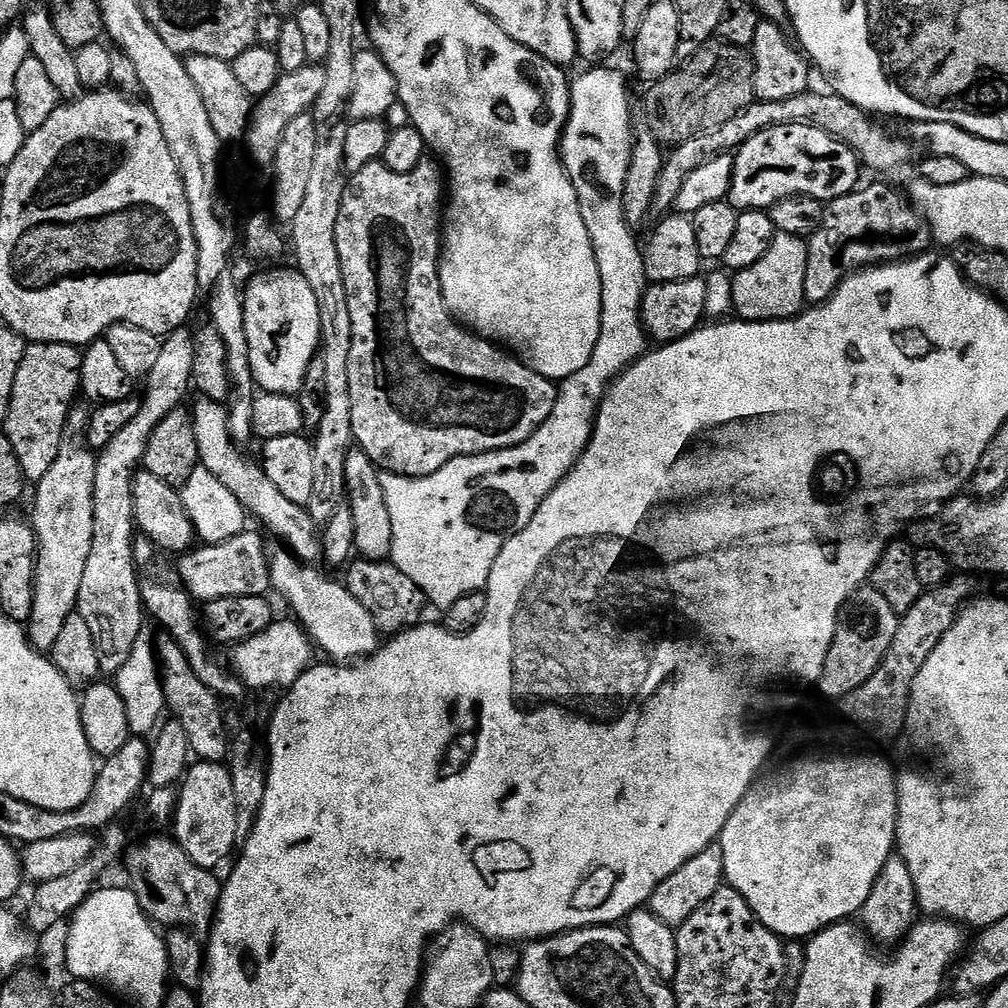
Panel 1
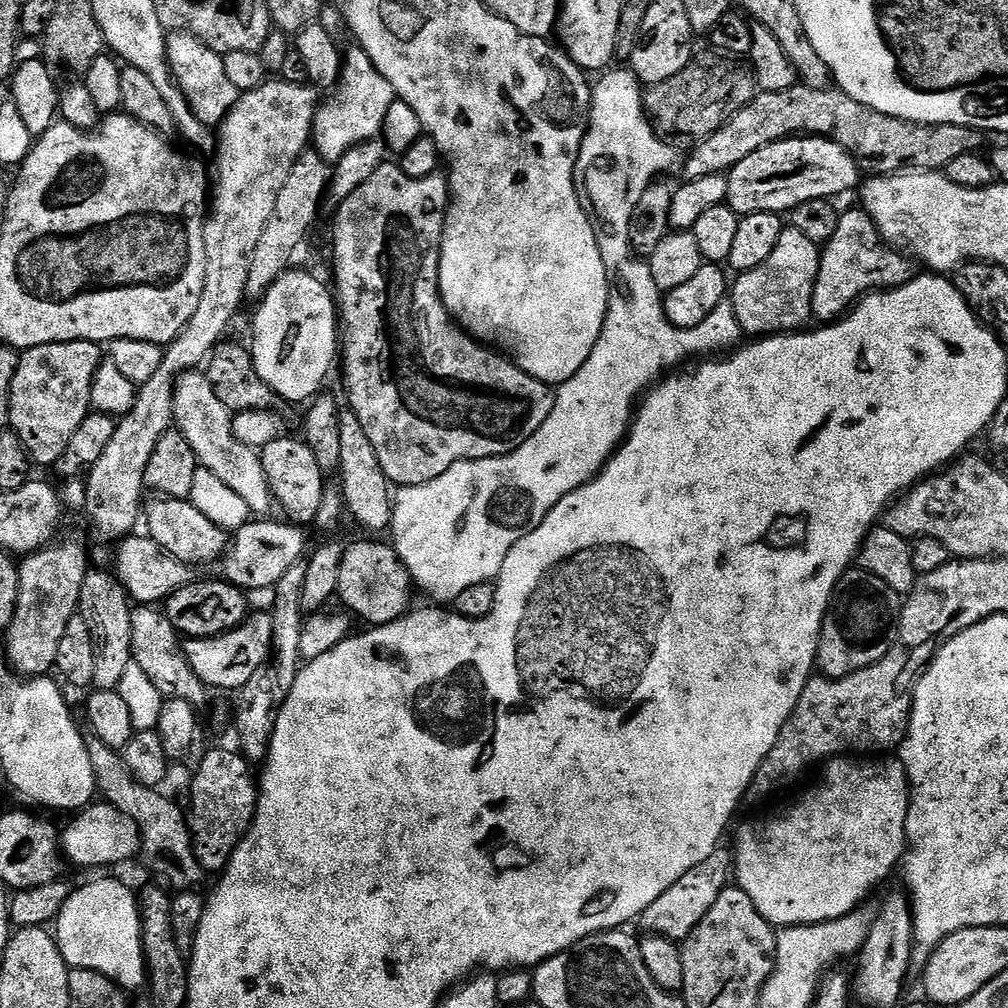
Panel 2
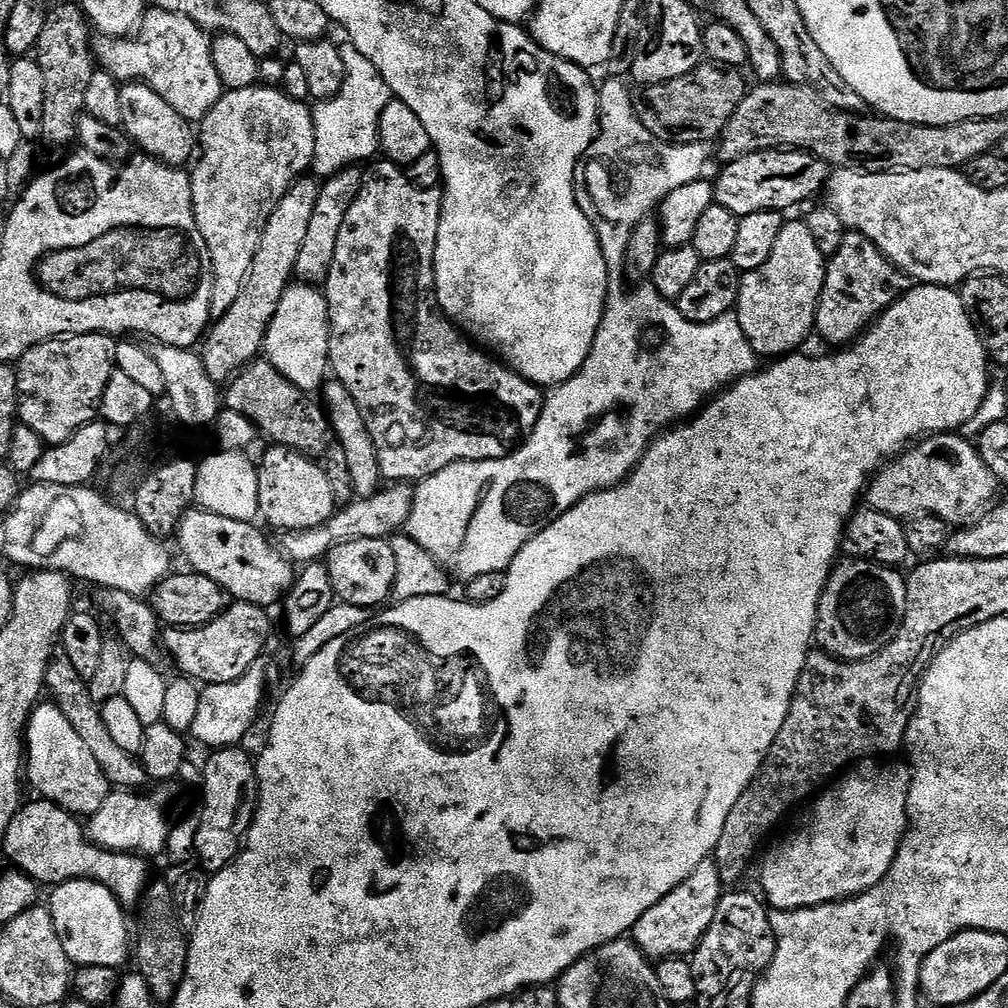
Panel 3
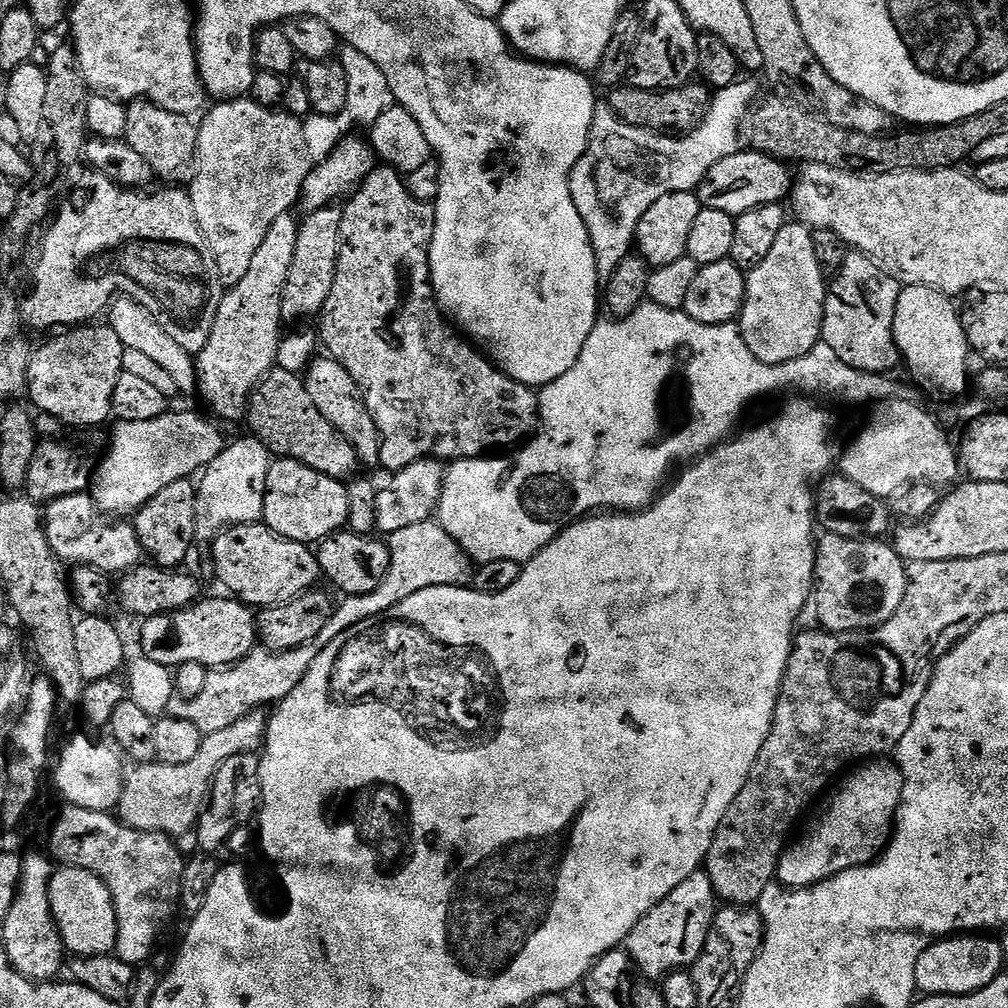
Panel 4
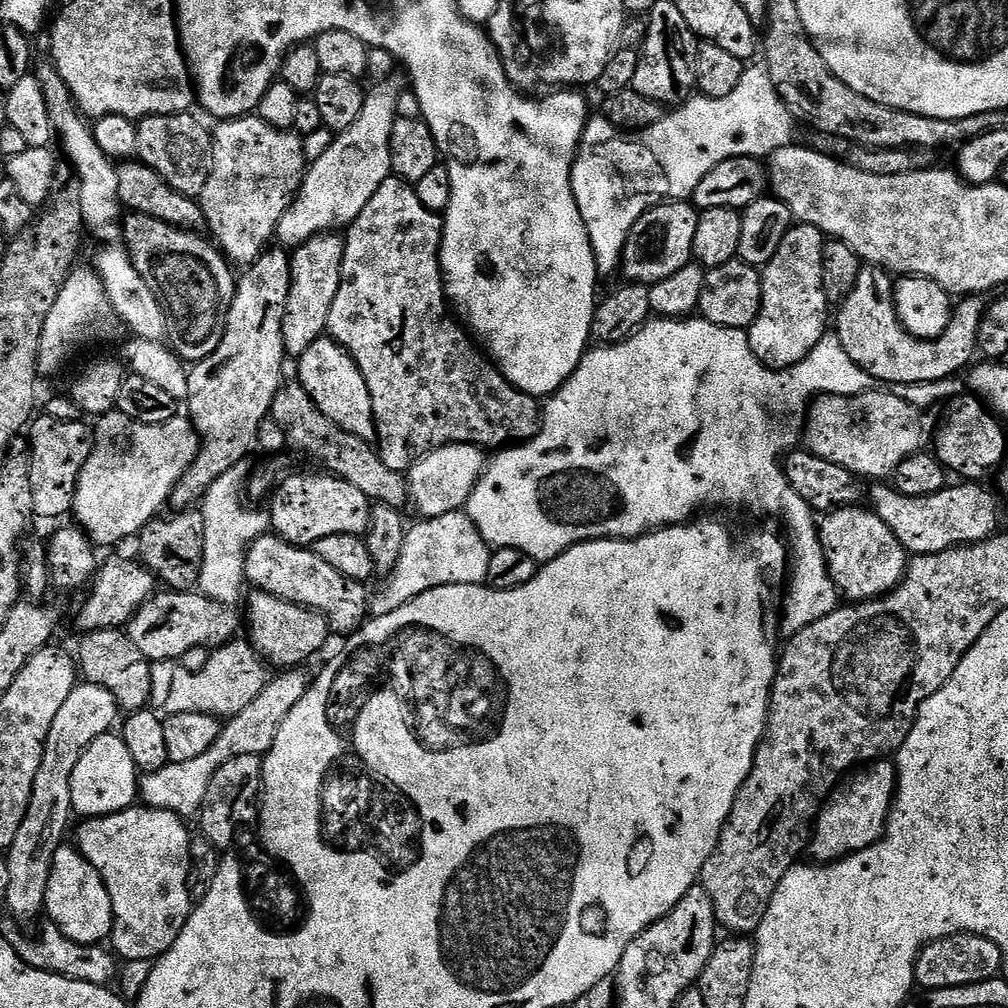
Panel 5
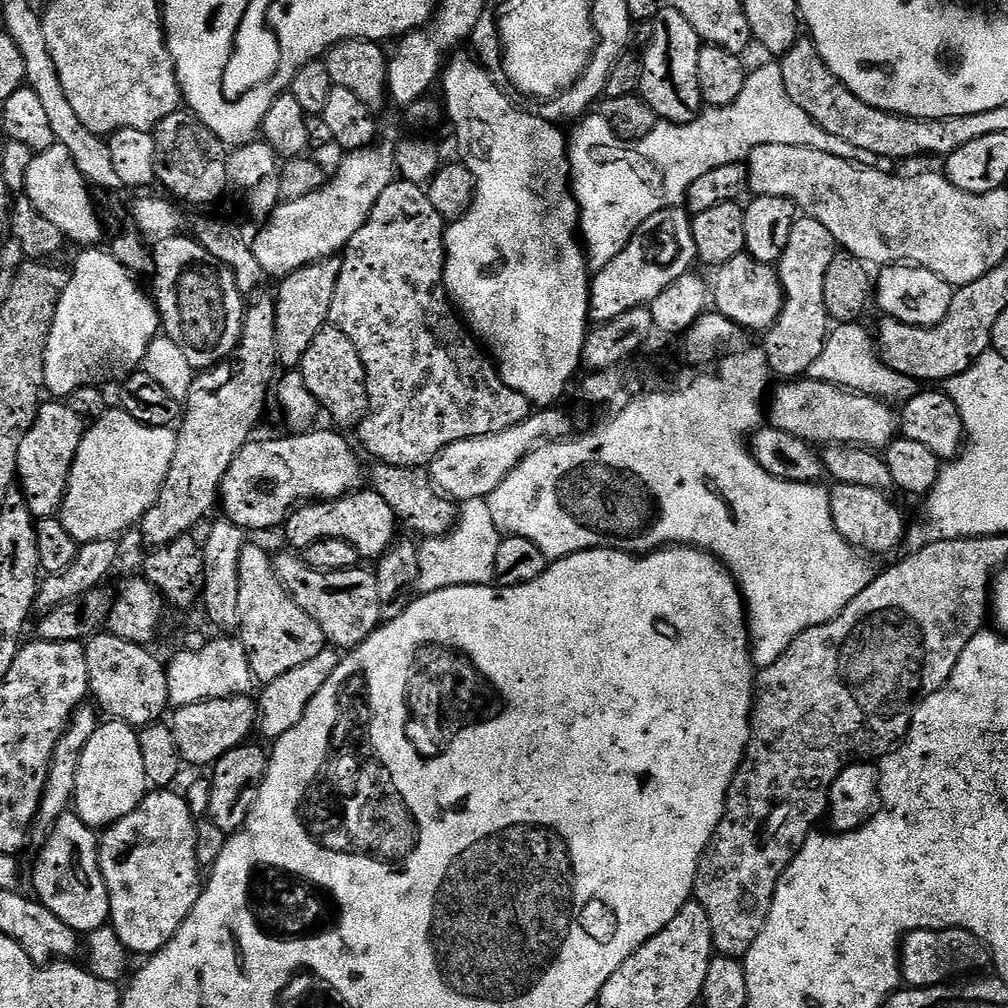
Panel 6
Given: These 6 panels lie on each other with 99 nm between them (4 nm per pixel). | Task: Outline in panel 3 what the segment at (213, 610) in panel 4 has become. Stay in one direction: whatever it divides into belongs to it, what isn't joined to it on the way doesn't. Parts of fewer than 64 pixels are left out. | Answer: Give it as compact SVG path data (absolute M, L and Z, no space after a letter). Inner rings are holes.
M229 603L228 609L218 618L214 618L206 626L197 628L169 628L162 632L163 651L181 668L179 670L185 677L199 682L201 685L221 684L222 682L234 682L250 670L250 666L261 663L264 647L268 644L268 615L263 608L253 604Z

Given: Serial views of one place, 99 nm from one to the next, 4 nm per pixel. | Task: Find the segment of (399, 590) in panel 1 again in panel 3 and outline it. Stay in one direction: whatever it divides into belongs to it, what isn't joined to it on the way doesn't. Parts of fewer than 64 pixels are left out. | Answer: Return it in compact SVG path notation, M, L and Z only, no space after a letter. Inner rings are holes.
M362 538L342 542L342 546L334 546L334 550L328 552L326 563L339 603L369 610L379 609L389 603L392 588L396 584L398 557L387 539Z

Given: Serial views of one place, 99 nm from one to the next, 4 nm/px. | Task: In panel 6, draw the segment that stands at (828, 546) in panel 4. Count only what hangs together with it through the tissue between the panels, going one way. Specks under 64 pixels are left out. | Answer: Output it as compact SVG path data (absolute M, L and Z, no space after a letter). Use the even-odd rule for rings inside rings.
M831 485L828 497L834 526L838 534L842 534L842 538L846 538L846 542L861 553L873 552L876 556L884 556L905 541L904 516L888 495L887 491L870 486Z

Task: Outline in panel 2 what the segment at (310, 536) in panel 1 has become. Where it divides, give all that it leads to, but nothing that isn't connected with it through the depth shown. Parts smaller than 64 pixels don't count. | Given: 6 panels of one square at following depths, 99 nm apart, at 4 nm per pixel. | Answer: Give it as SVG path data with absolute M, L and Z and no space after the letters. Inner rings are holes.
M203 371L184 372L176 379L174 424L190 442L199 467L222 478L222 482L226 482L226 486L230 486L230 490L234 490L234 494L246 502L249 513L271 513L268 511L274 508L274 497L268 485L266 470L260 461L260 453L257 449L238 442L232 432L233 415L226 406L222 406L218 394L214 394L214 386Z

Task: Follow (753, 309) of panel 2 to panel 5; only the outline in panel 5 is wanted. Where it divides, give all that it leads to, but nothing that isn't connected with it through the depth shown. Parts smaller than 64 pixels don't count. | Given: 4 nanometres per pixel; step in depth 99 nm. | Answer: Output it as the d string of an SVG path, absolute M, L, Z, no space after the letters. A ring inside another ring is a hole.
M797 223L782 238L778 254L762 268L760 313L751 328L748 341L756 357L767 368L789 368L800 364L829 331L830 301L822 282L822 258L826 237L812 224Z

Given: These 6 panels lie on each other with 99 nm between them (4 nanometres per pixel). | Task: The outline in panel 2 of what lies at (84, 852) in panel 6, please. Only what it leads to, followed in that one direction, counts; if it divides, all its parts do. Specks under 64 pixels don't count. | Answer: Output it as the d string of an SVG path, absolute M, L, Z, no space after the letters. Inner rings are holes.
M92 880L66 898L54 921L54 935L69 969L85 968L106 974L125 990L145 987L148 968L144 963L137 897L120 880Z

